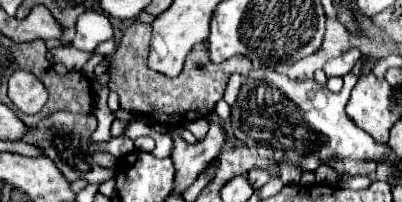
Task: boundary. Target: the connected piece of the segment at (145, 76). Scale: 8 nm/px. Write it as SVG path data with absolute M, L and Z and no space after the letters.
M134 21L124 31L124 35L122 35L118 47L116 47L112 65L110 65L108 87L120 95L120 107L124 111L144 113L146 117L150 117L154 121L158 119L158 123L164 123L166 127L188 125L190 121L208 117L212 113L216 101L222 99L230 73L234 73L234 71L250 73L250 69L252 69L250 61L242 55L230 57L226 63L214 65L208 59L206 43L198 43L188 53L182 73L178 77L170 79L170 77L164 77L162 73L154 73L154 71L146 69L144 59L146 59L148 47L150 47L150 37L152 37L150 23L136 23Z

